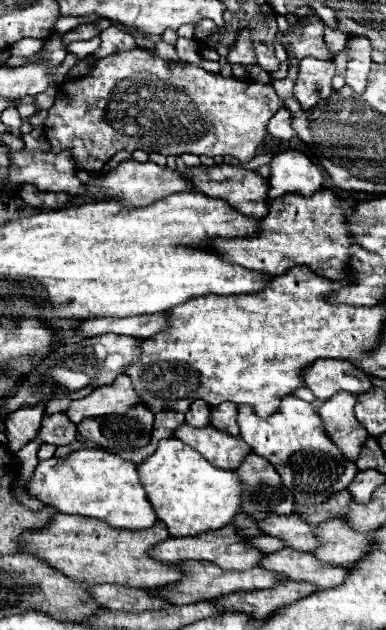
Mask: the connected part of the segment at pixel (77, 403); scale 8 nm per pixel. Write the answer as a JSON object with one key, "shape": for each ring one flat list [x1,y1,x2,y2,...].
{"shape":[[122,374,114,380,114,384,94,388,90,396,82,400,74,400,66,414,74,424,78,424,84,418,92,418,92,416,126,414,136,404,140,404,140,396,132,388,130,376]]}

